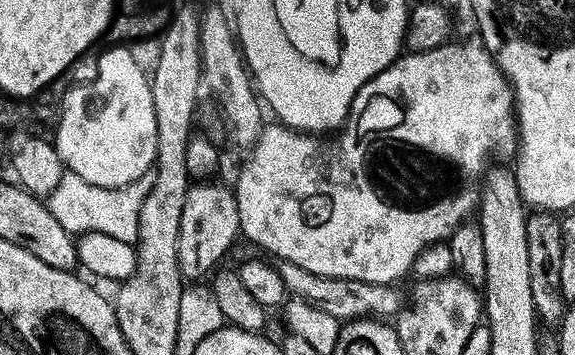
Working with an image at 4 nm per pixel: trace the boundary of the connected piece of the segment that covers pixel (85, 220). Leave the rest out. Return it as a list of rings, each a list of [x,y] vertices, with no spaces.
[[[62,172],[55,191],[51,191],[47,204],[51,215],[59,219],[59,223],[68,233],[102,233],[111,235],[111,239],[123,239],[123,243],[133,245],[139,235],[139,207],[143,207],[143,199],[147,199],[147,191],[153,186],[153,173],[144,173],[139,179],[127,183],[118,189],[95,187],[87,183],[87,179],[79,179],[79,175]]]

